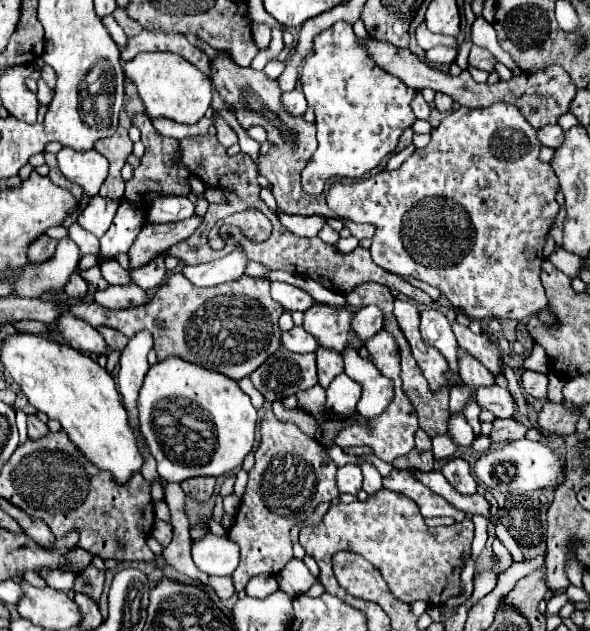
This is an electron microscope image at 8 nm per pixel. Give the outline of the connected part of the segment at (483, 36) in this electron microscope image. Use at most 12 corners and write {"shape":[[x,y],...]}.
{"shape":[[478,16],[470,26],[470,42],[498,56],[514,74],[518,64],[500,48],[492,24]]}

